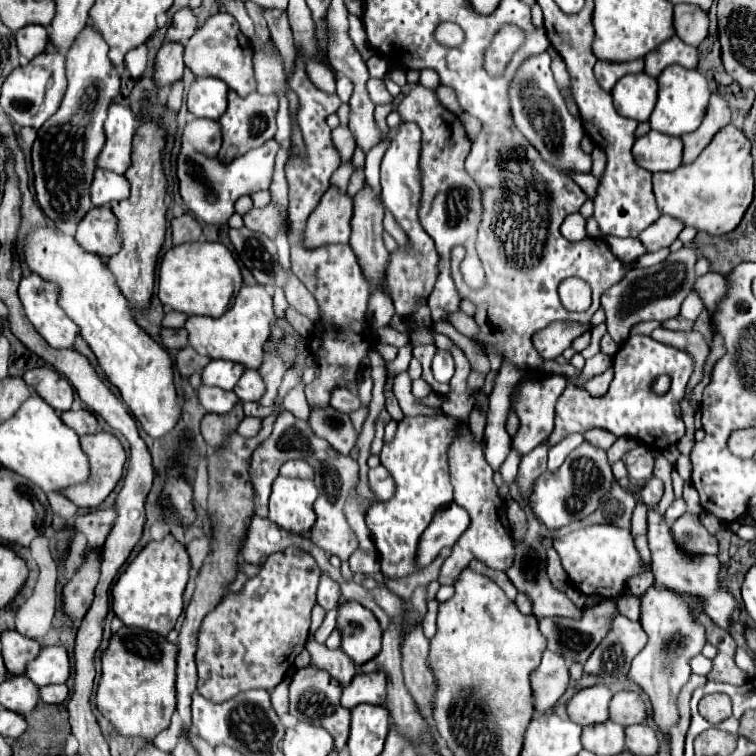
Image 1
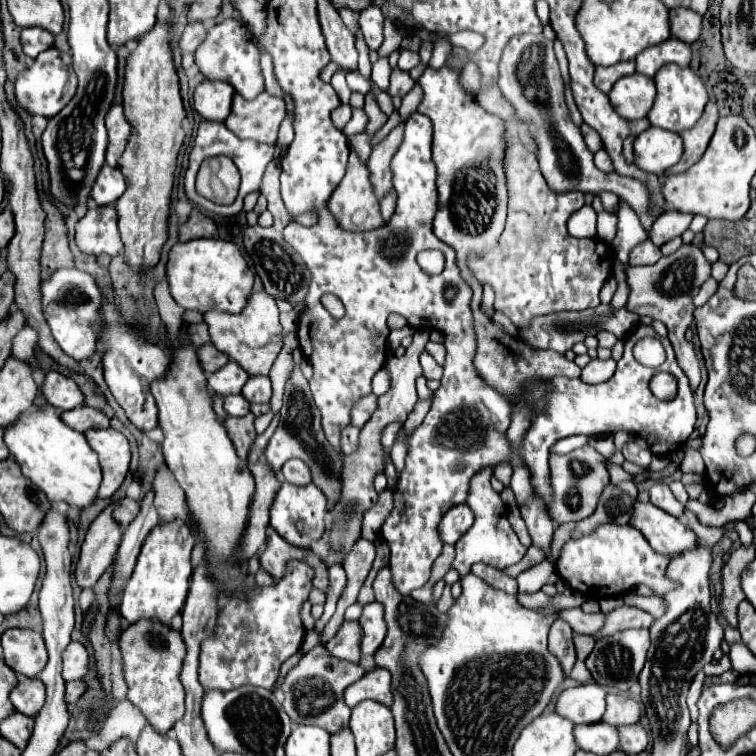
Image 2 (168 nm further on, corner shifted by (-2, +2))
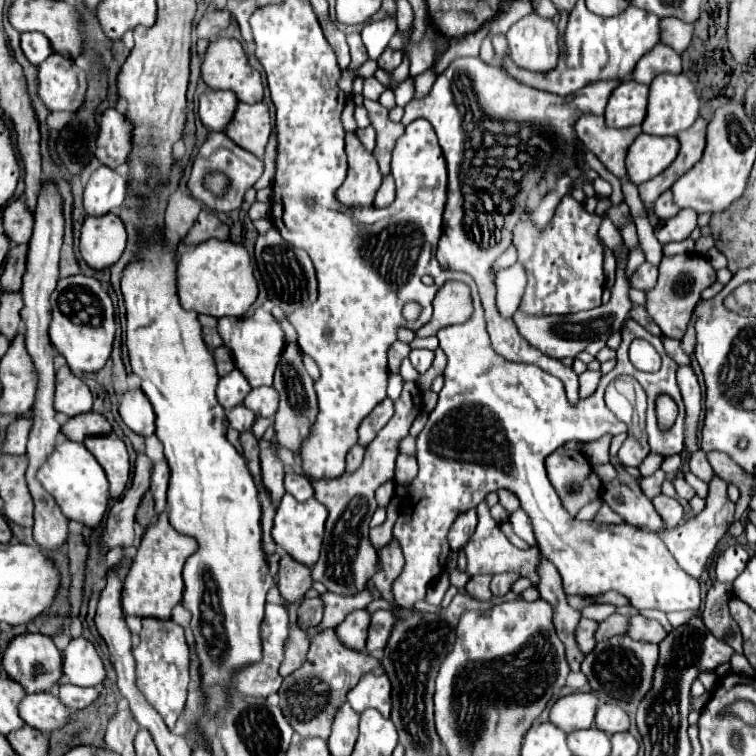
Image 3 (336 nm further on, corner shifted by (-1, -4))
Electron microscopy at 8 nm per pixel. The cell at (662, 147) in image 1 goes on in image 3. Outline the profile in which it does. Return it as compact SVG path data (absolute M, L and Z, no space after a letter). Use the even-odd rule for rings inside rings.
M642 133L628 149L626 169L634 185L660 175L676 159L680 143L676 137L656 137Z

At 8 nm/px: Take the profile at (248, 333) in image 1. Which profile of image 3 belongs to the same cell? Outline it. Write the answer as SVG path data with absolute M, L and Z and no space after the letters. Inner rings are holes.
M258 307L252 315L246 315L246 317L222 317L218 319L218 333L224 345L230 349L236 369L242 371L242 375L248 379L252 387L272 385L272 375L280 361L286 341L284 341L284 331L280 323L274 319L270 311L264 311L262 307Z

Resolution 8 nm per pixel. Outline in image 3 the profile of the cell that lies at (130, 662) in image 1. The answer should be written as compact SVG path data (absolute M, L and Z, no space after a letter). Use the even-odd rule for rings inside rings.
M154 617L142 619L140 641L132 649L132 655L136 659L136 687L146 697L146 701L162 715L168 729L174 729L174 723L184 709L188 689L190 653L182 627L174 621L162 621Z

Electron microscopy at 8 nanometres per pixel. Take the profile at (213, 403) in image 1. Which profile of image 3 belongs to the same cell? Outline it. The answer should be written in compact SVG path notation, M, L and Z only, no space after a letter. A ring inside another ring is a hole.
M236 405L236 407L232 407L230 411L228 411L228 423L230 423L230 427L234 427L236 431L248 431L250 427L252 427L252 423L254 423L254 411L250 411L250 409L246 409L244 405Z

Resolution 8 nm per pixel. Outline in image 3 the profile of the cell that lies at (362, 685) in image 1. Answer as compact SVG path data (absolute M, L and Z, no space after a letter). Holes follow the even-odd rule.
M366 675L360 679L360 683L348 693L348 703L356 713L362 713L364 709L372 707L378 709L384 717L390 715L390 681L386 675Z

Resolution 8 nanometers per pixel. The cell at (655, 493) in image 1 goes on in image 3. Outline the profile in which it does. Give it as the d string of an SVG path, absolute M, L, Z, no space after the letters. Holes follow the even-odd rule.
M658 495L652 499L654 509L658 511L658 515L662 517L662 521L666 523L666 527L676 527L682 519L684 519L684 511L678 499L674 497L666 497L666 495Z

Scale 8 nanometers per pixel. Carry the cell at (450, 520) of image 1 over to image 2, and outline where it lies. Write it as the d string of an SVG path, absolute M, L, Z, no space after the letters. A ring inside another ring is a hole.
M461 503L461 505L455 505L447 511L447 515L443 517L441 525L439 525L439 533L441 533L441 539L445 543L451 543L455 545L461 535L467 533L467 529L473 525L475 521L475 515L471 513L471 507Z

